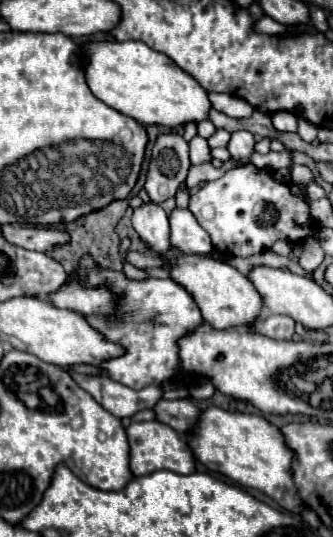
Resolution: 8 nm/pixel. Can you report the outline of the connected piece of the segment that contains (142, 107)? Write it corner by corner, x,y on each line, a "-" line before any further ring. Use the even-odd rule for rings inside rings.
102,41
84,49
84,71
92,93
112,109
136,119
142,125
176,129
186,123
206,121
212,109
208,91
168,55
150,49
142,41

